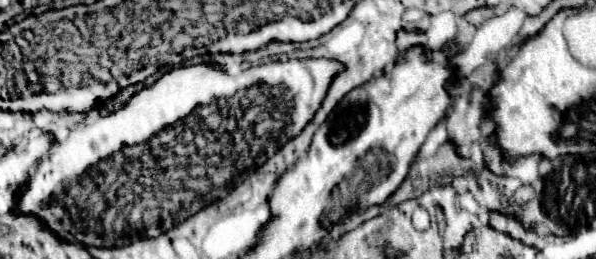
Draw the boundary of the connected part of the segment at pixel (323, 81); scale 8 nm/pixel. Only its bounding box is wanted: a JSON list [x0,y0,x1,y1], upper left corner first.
[315,57,345,113]

